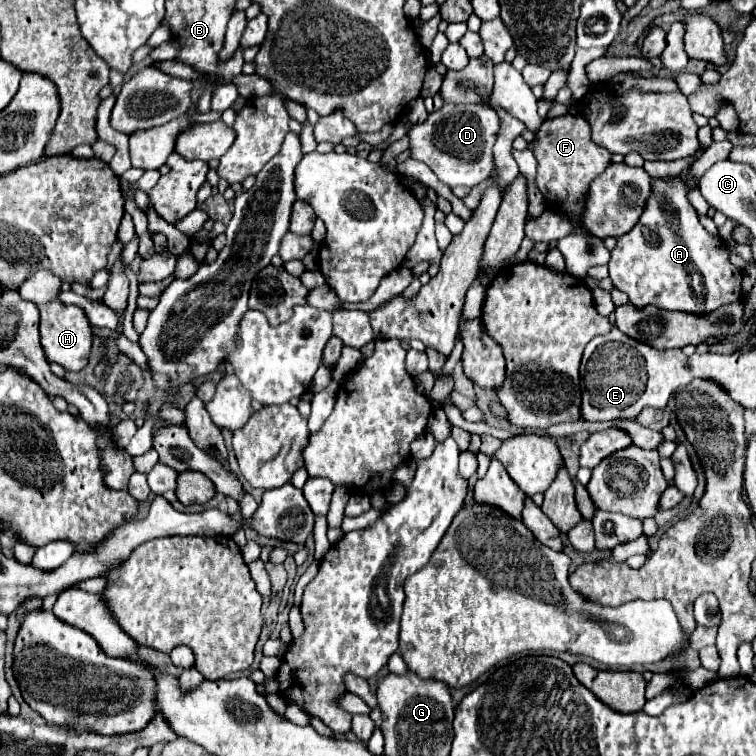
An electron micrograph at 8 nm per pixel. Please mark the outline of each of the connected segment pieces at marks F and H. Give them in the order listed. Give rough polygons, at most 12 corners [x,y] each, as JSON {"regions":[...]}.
{"regions":[[[581,116],[545,120],[533,144],[549,206],[581,216],[611,154]],[[31,274],[19,294],[41,312],[47,362],[79,372],[93,332],[79,306],[59,300],[62,280]]]}

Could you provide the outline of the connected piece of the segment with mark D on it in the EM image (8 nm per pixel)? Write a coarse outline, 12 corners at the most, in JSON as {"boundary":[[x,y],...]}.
{"boundary":[[445,104],[409,132],[411,158],[449,186],[493,170],[497,114]]}

